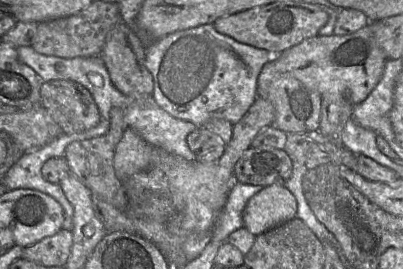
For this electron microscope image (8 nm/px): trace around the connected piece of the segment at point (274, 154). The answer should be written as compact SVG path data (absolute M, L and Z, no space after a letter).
M271 146L248 148L238 159L233 170L234 182L284 186L292 173L292 160L283 149Z

